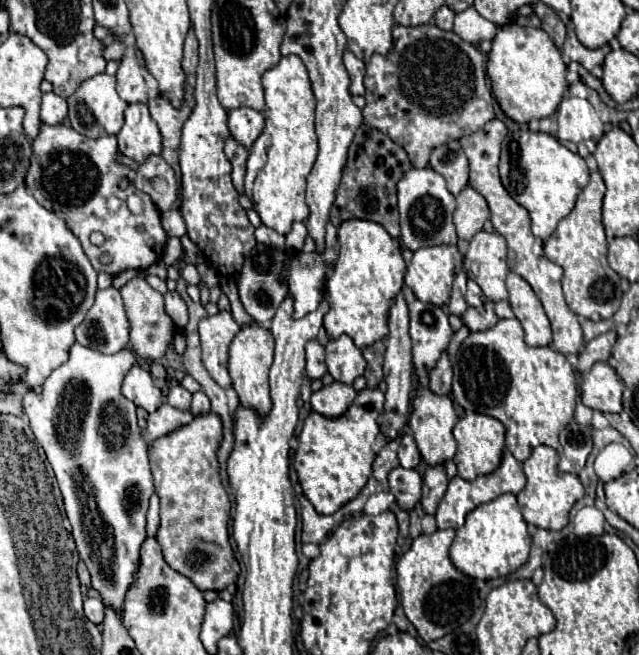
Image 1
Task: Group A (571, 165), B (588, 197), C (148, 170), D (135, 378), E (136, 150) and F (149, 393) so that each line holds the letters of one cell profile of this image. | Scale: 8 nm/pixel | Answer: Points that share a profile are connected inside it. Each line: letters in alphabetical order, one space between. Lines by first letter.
A
B
C
D F
E

